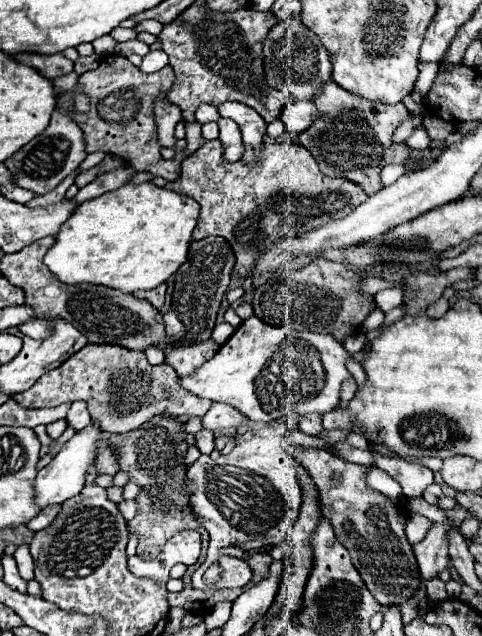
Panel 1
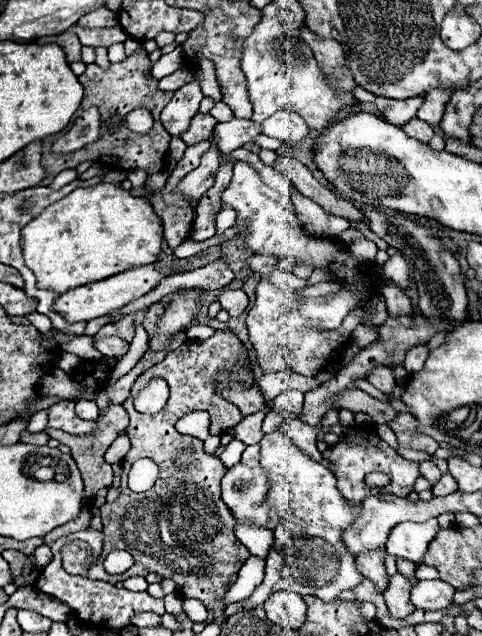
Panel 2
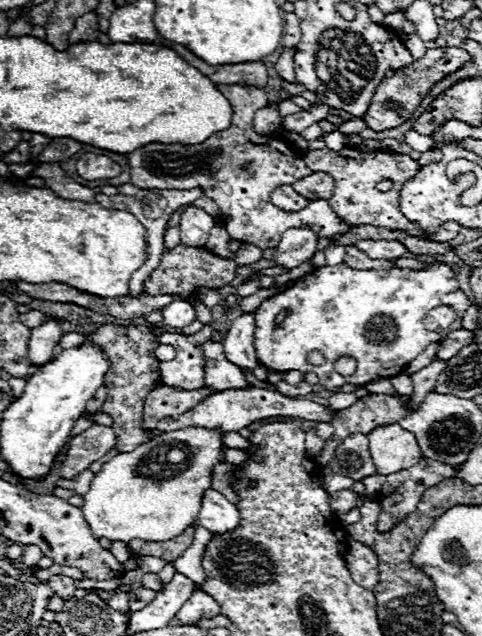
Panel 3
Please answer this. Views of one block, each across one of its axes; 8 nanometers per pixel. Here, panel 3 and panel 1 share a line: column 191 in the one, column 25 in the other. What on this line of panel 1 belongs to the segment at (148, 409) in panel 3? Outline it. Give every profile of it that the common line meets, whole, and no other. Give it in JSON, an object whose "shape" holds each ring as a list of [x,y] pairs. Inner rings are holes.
{"shape":[[[88,344],[86,348],[82,348],[80,352],[76,352],[74,356],[70,356],[60,368],[46,372],[42,378],[38,378],[38,382],[22,392],[16,394],[14,400],[22,406],[22,408],[52,408],[64,402],[76,402],[76,400],[84,400],[88,404],[90,416],[94,422],[100,422],[104,432],[130,432],[136,430],[138,426],[142,426],[144,422],[148,422],[152,416],[156,416],[158,412],[170,412],[174,416],[198,416],[202,418],[212,402],[198,398],[194,394],[190,394],[188,390],[182,390],[178,374],[166,364],[166,366],[152,366],[142,350],[128,350],[122,346],[98,346],[98,344]]]}

